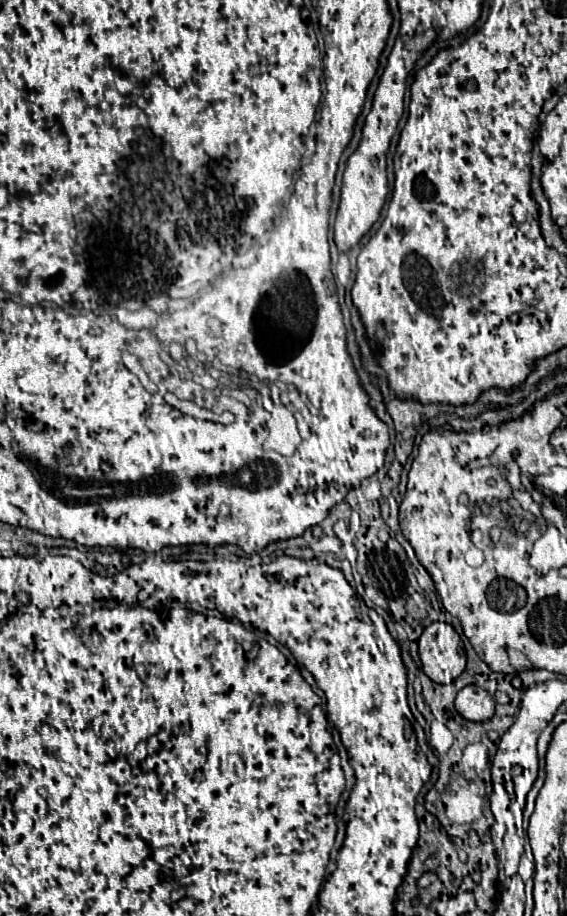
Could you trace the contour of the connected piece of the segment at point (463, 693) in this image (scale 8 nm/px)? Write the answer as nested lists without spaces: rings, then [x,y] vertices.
[[[467,685],[457,693],[455,709],[467,719],[467,721],[487,721],[495,713],[495,701],[477,685]]]

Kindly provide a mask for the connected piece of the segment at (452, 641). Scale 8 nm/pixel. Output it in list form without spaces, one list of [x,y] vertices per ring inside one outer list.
[[[431,623],[419,637],[419,657],[425,675],[435,683],[451,683],[465,669],[465,649],[457,631],[447,623]]]

